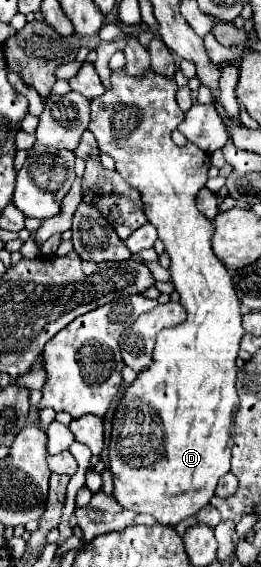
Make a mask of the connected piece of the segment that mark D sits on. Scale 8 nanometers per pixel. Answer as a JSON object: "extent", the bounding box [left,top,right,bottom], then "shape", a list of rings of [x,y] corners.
{"extent":[89,69,245,525],"shape":[[[125,69],[111,71],[111,87],[101,97],[91,99],[89,131],[95,135],[99,149],[115,159],[117,173],[133,189],[141,193],[143,211],[157,227],[159,239],[171,257],[171,283],[179,293],[181,305],[187,309],[187,319],[175,327],[163,329],[157,335],[153,361],[143,369],[133,383],[125,383],[123,395],[113,415],[113,429],[109,441],[109,469],[113,473],[113,495],[135,513],[151,513],[163,525],[177,525],[195,515],[215,495],[217,481],[229,473],[233,447],[233,417],[239,407],[235,389],[235,359],[239,341],[245,335],[241,327],[241,313],[231,275],[225,265],[217,261],[211,246],[214,225],[197,207],[195,195],[207,183],[207,169],[211,157],[197,145],[175,145],[171,131],[183,121],[183,111],[175,101],[179,85],[175,79],[153,73],[131,77]]]}

